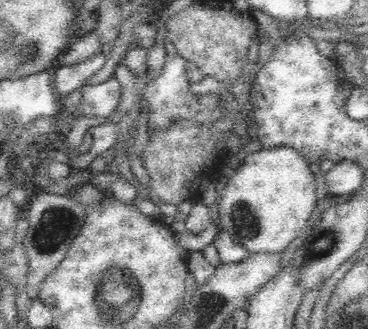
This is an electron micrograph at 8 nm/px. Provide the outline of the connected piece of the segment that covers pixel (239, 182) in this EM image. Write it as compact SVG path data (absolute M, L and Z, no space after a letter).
M290 147L250 153L218 197L218 227L250 251L250 255L282 255L294 239L308 231L310 217L318 203L316 185L320 183L314 179L310 165L302 153Z

